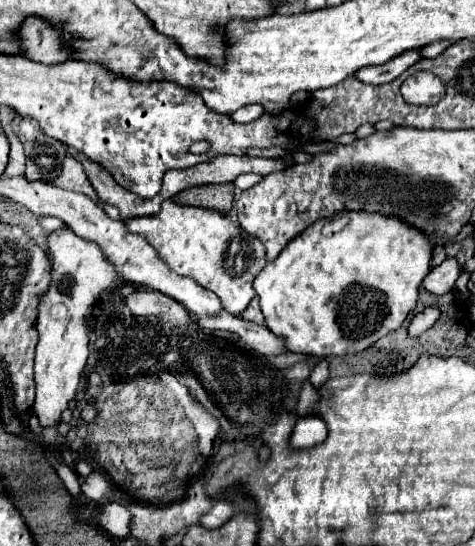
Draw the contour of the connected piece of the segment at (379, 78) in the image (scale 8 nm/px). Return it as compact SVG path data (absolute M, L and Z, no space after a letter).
M410 49L410 53L402 53L402 57L394 57L394 61L386 61L386 65L360 69L360 73L354 73L354 77L370 85L384 85L384 83L394 81L400 73L404 73L418 59L420 59L420 49Z

